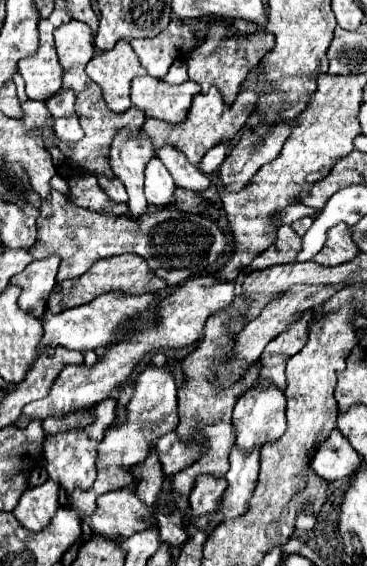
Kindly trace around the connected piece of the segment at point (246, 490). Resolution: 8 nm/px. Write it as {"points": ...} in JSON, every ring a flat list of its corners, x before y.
{"points":[[235,450,229,456,231,468,225,474,229,488,225,490,221,504,217,510,201,516,201,518,191,518,191,524,197,530,211,532,217,524,229,520,229,518,239,518,241,514,247,512,247,504,253,496,253,490,257,486,257,476,259,476,259,454,251,454,251,458,243,458,239,450]]}

